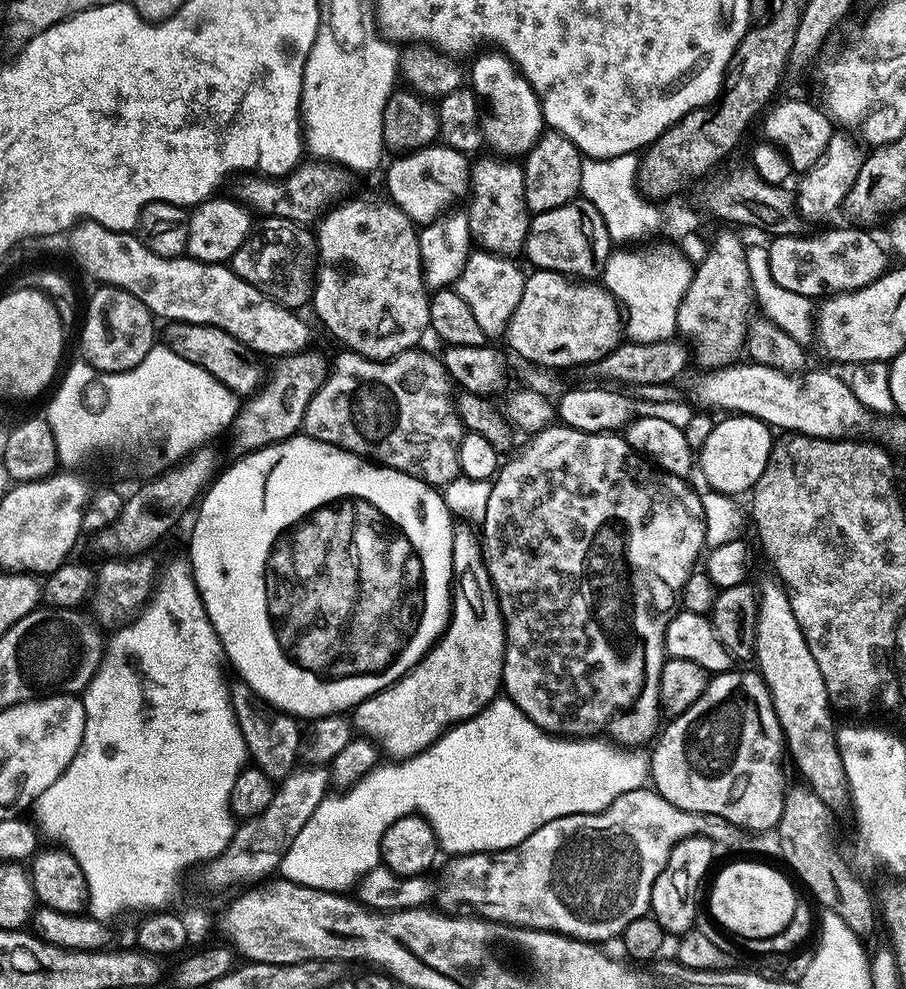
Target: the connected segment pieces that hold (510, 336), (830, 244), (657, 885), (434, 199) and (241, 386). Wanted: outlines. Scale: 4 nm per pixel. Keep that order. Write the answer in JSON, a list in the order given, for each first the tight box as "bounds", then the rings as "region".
[{"bounds":[502,270,622,370],"region":[[[536,270],[531,274],[502,332],[509,346],[528,360],[524,362],[549,370],[576,368],[579,364],[595,365],[613,351],[622,336],[622,320],[616,300],[603,287],[595,288],[592,282],[569,282],[555,272]]]},{"bounds":[767,228,880,298],"region":[[[836,228],[817,236],[780,236],[767,245],[770,274],[782,290],[794,290],[809,298],[827,298],[838,292],[853,292],[874,279],[872,267],[880,256],[880,248],[864,232],[852,228]]]},{"bounds":[649,835,715,936],"region":[[[702,835],[680,840],[672,848],[666,866],[655,879],[649,911],[667,935],[681,936],[695,927],[700,882],[710,868],[713,849],[715,850],[713,841]]]},{"bounds":[384,142,466,222],"region":[[[440,142],[430,144],[427,148],[420,148],[416,152],[397,155],[395,159],[384,176],[384,184],[388,187],[386,196],[413,222],[427,221],[433,215],[431,212],[443,202],[444,192],[454,191],[459,184],[461,187],[462,177],[466,172],[465,155]]]},{"bounds":[167,322,266,398],"region":[[[172,322],[167,325],[167,347],[174,354],[186,358],[191,364],[204,368],[214,379],[236,393],[237,397],[244,398],[255,393],[265,383],[266,368],[259,364],[258,356],[246,345],[240,344],[228,333],[218,330],[209,324],[185,324]]]}]

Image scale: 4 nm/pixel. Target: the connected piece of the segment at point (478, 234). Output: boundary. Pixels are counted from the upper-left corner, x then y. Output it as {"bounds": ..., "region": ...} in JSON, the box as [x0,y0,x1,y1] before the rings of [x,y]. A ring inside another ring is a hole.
{"bounds":[466,158,530,258],"region":[[[494,158],[496,160],[480,160],[476,165],[471,165],[470,171],[466,176],[466,188],[468,184],[468,232],[467,235],[471,237],[473,241],[477,240],[479,247],[485,252],[495,252],[498,256],[507,256],[509,258],[515,257],[517,253],[524,247],[524,239],[528,237],[528,226],[530,223],[530,211],[524,202],[524,169],[515,159],[512,158]]]}

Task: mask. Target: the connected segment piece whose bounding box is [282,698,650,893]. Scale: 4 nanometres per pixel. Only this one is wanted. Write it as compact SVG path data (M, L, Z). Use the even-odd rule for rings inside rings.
M497 698L491 704L485 706L476 716L471 716L469 720L455 724L454 727L443 732L427 750L418 752L415 756L388 762L392 764L377 763L376 767L371 768L357 784L353 784L351 788L336 794L340 796L335 796L335 794L325 796L323 802L318 806L318 810L314 810L314 814L306 822L306 826L302 826L302 830L298 830L298 834L294 837L292 843L288 845L288 851L285 852L282 861L283 879L292 880L294 883L301 884L307 888L320 888L324 892L343 893L348 890L348 887L355 880L357 883L371 868L377 867L380 860L382 834L386 834L386 830L398 818L411 814L423 816L428 825L434 830L437 845L443 851L445 848L446 851L452 852L451 854L505 852L507 848L517 848L525 838L530 834L534 834L534 830L546 826L546 822L554 822L554 818L562 818L570 814L602 812L604 809L609 808L622 794L645 787L650 780L650 756L647 751L640 751L644 750L629 750L627 747L621 746L616 742L609 742L604 738L561 738L553 736L543 732L534 722L530 722L530 718L526 718L526 714L522 714L522 710L518 710L518 706L514 701L507 698ZM612 760L620 760L620 768L612 768Z

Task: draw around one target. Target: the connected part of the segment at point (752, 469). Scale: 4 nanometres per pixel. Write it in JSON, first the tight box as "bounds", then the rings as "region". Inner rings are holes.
{"bounds":[698,414,774,498],"region":[[[728,414],[717,419],[707,438],[705,444],[698,451],[698,472],[704,475],[704,480],[709,489],[713,492],[724,493],[725,496],[736,498],[739,492],[751,493],[753,486],[762,478],[762,470],[766,470],[768,459],[772,453],[774,443],[773,429],[763,424],[753,416],[742,416],[739,414]]]}

